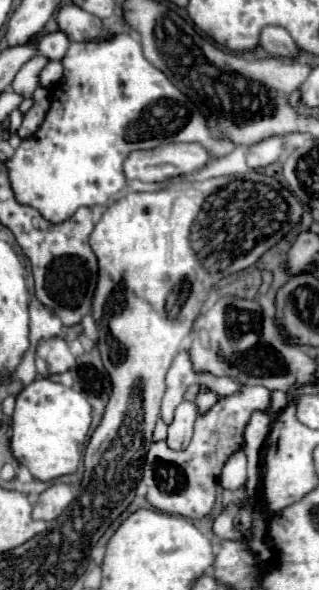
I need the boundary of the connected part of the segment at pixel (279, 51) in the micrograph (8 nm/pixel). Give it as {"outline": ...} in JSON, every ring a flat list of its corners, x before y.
{"outline":[[267,26,261,32,261,48,265,48,275,58,299,60,299,56,301,56,301,50,297,48,291,34,279,26]]}

